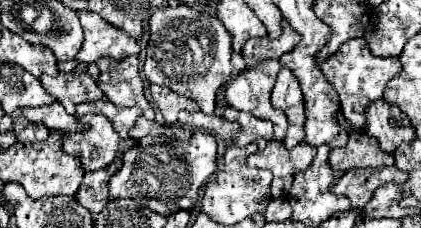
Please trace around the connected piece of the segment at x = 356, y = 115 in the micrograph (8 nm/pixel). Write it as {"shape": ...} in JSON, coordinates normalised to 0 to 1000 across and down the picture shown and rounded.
{"shape":[[[836,167],[822,193],[803,211],[798,237],[789,237],[762,307],[772,342],[789,368],[803,430],[808,430],[808,482],[822,509],[822,526],[836,544],[841,579],[855,579],[865,561],[865,482],[879,447],[907,430],[912,377],[922,351],[931,351],[941,325],[950,325],[950,263],[945,254],[898,254],[884,246],[874,193],[865,167]]]}

